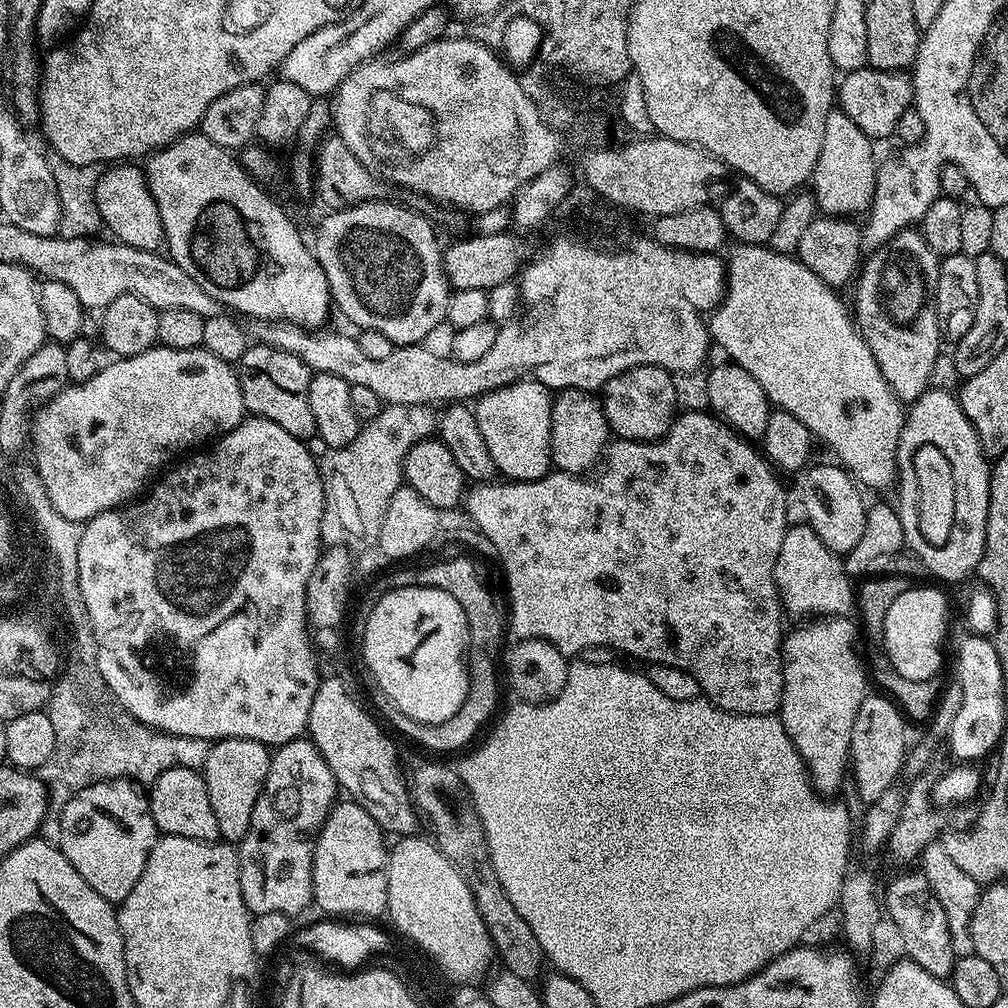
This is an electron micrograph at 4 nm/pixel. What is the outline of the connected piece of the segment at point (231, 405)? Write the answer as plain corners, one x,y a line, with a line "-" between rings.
157,346
137,356
116,358
111,362
113,364
106,365
105,363
100,366
93,377
84,384
69,383
58,395
53,396
47,404
39,409
30,428
30,448
36,451
34,463
37,473
46,486
50,501
53,502
58,514
77,522
87,522
96,516
111,513
113,510
135,501
157,479
158,473
167,469
177,458
183,457
189,450
195,449
213,438
223,436
225,432
234,430
234,426
238,426
246,418
246,409
242,402
242,386
237,369
231,364
222,362
222,358
214,358
214,354
210,354
203,346
190,350
174,350
173,348

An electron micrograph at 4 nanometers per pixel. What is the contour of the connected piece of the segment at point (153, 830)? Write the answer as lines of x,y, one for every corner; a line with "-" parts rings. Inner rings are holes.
99,780
96,784
86,786
66,802
60,813
60,843
61,852
68,861
106,898
112,905
119,905
120,901
134,890
134,882
142,878
142,870
146,870
146,858
158,839
158,829
152,811
148,805
148,797
133,781
130,780

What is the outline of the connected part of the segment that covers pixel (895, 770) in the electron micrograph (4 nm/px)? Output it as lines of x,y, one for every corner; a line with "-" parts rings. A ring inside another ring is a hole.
869,694
858,706
858,718
854,718
854,730
850,734
850,780
856,783
856,792
865,805
873,804
886,790
897,787
896,779
906,768
906,753
909,751
908,732
904,729
906,717
887,695

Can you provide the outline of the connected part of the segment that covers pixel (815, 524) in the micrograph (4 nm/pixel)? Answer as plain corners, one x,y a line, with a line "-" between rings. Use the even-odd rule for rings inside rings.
813,463
803,473
804,485
800,488
800,500
804,503
803,519
812,527
814,534
818,534
826,550
843,558
850,550
854,550
854,545
862,539
869,505
864,504
865,493
861,485
853,480
852,473
839,463
831,463

